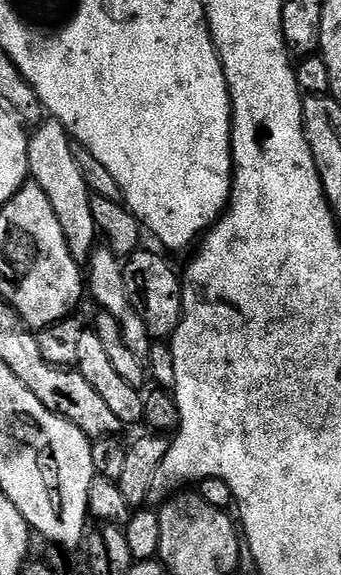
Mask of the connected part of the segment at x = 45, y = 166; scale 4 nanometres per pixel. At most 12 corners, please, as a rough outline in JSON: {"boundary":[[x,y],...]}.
{"boundary":[[46,119],[29,134],[33,184],[52,203],[74,260],[100,234],[72,138]]}

